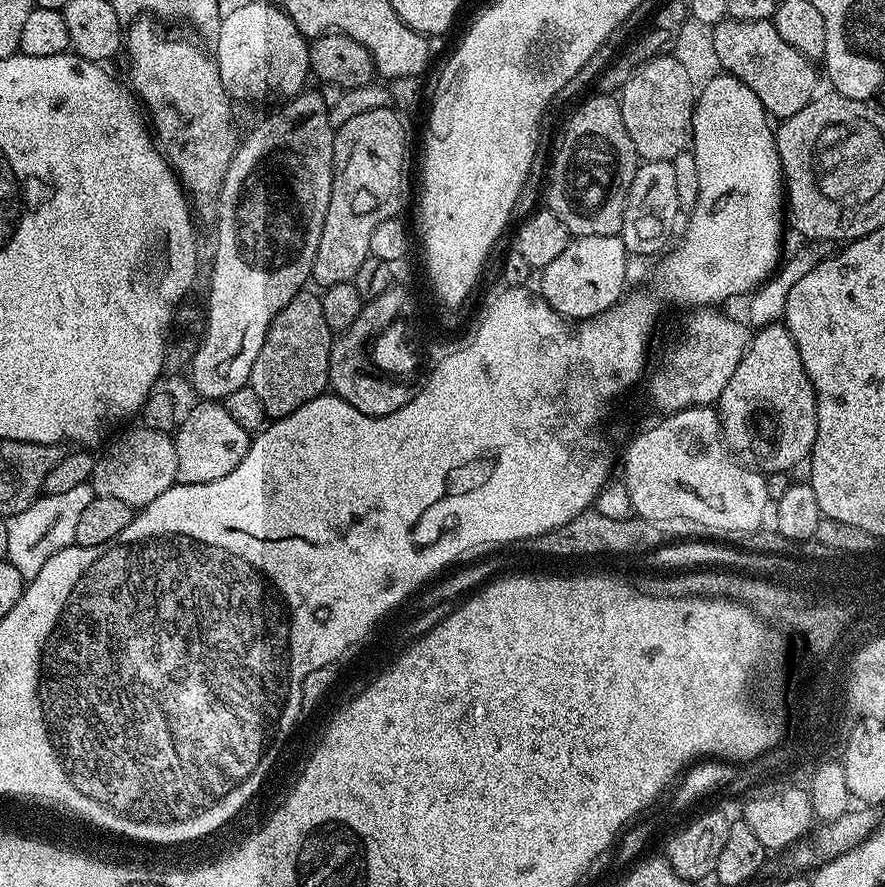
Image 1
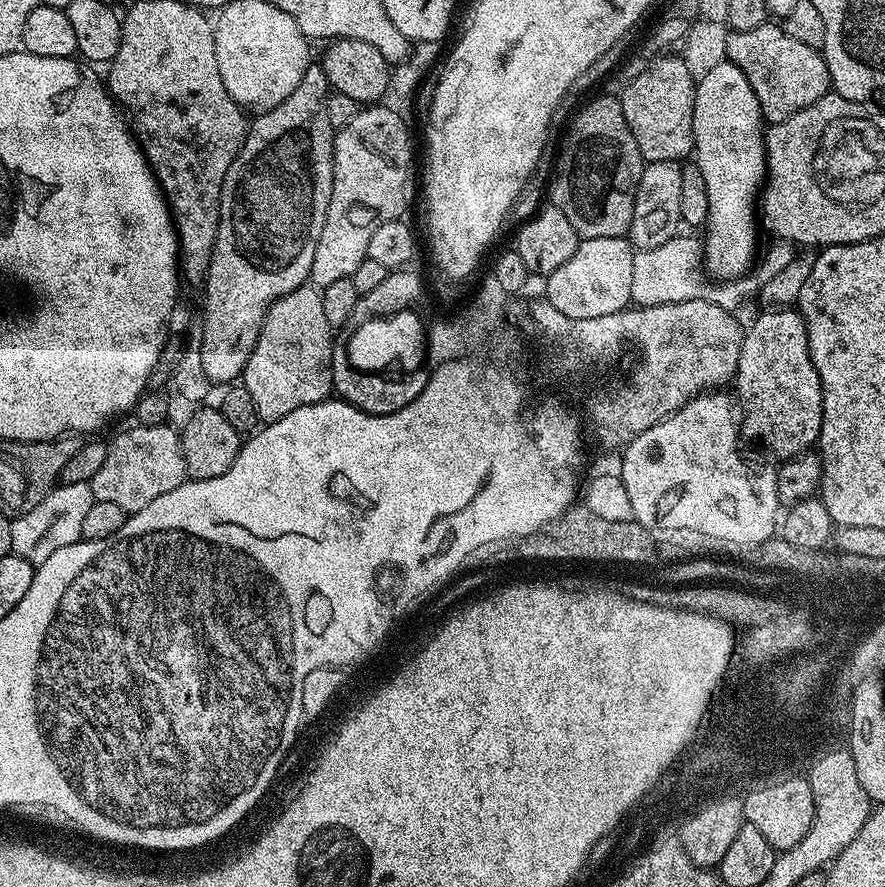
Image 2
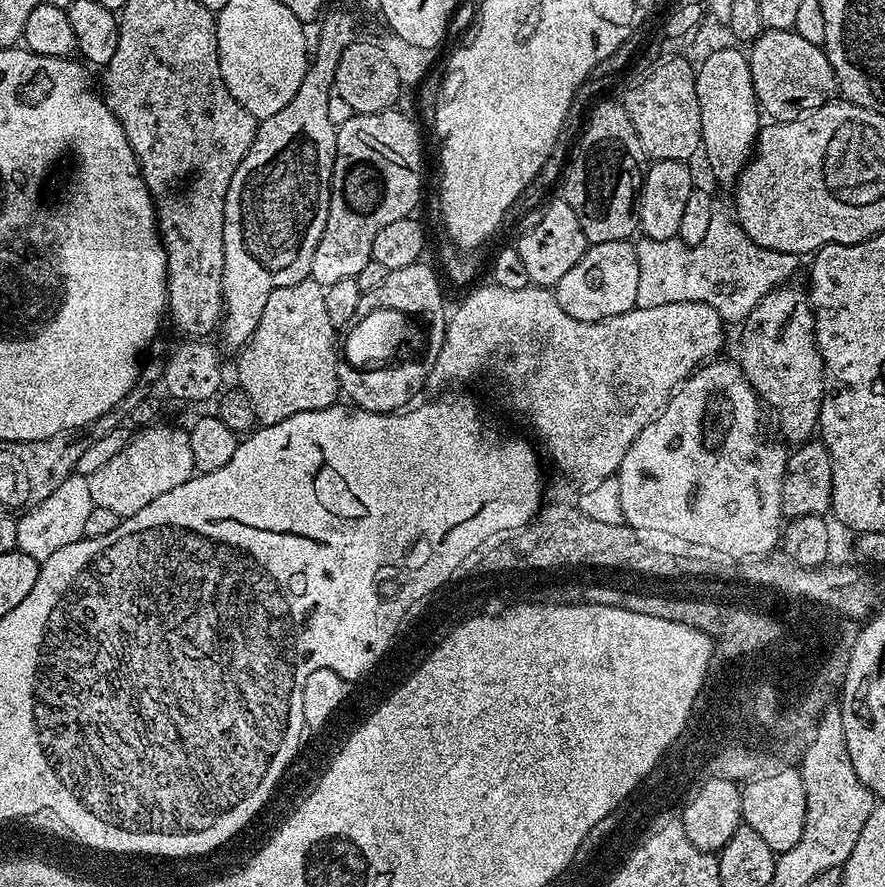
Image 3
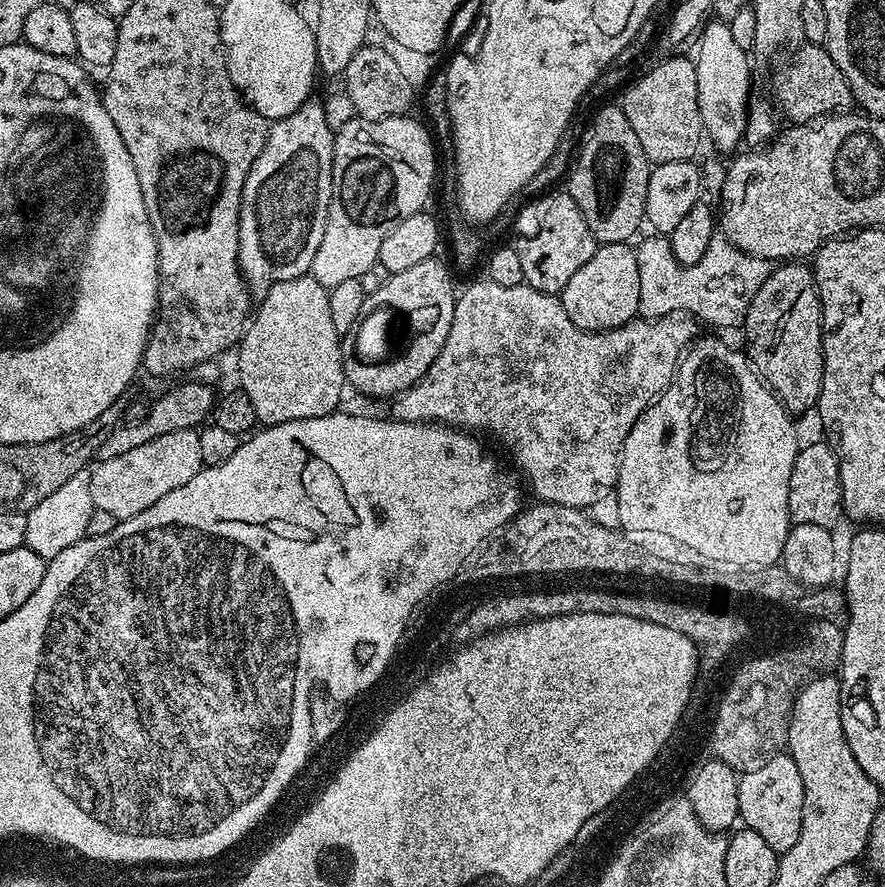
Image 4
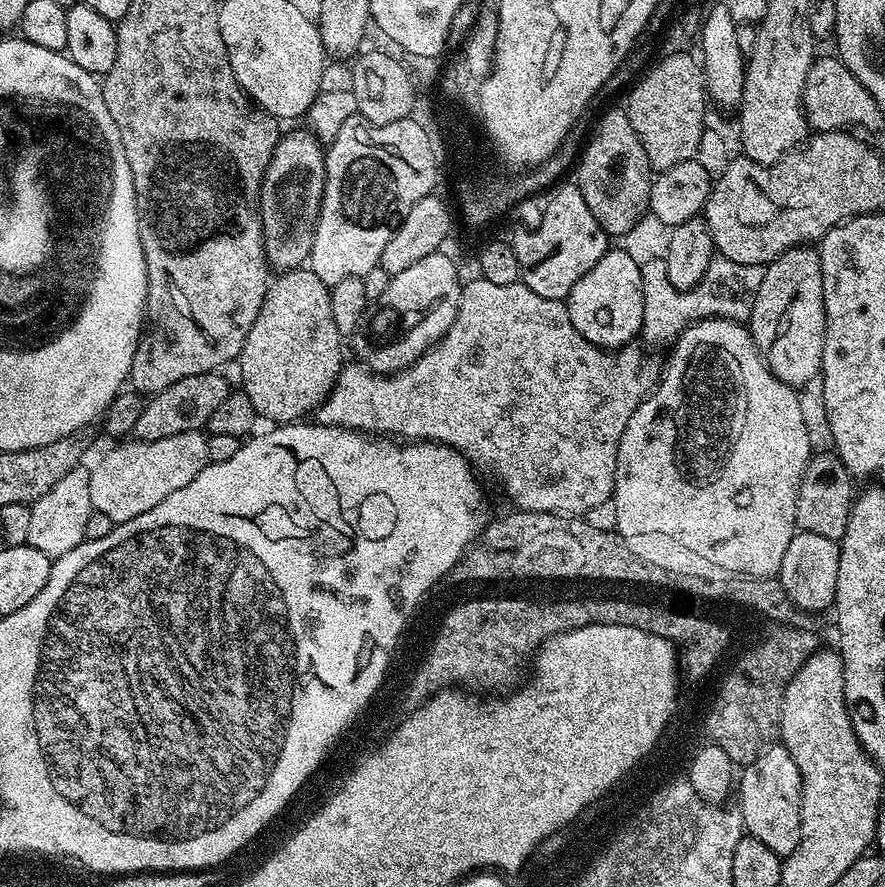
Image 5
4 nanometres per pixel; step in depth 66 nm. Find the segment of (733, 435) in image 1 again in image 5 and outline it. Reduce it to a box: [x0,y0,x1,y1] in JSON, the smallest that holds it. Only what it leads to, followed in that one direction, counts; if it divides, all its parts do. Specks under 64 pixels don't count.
[746,246,826,390]

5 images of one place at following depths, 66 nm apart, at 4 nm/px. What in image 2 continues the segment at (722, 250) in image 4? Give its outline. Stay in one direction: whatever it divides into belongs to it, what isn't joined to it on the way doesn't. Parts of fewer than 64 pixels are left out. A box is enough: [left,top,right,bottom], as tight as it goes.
[631,236,797,312]

